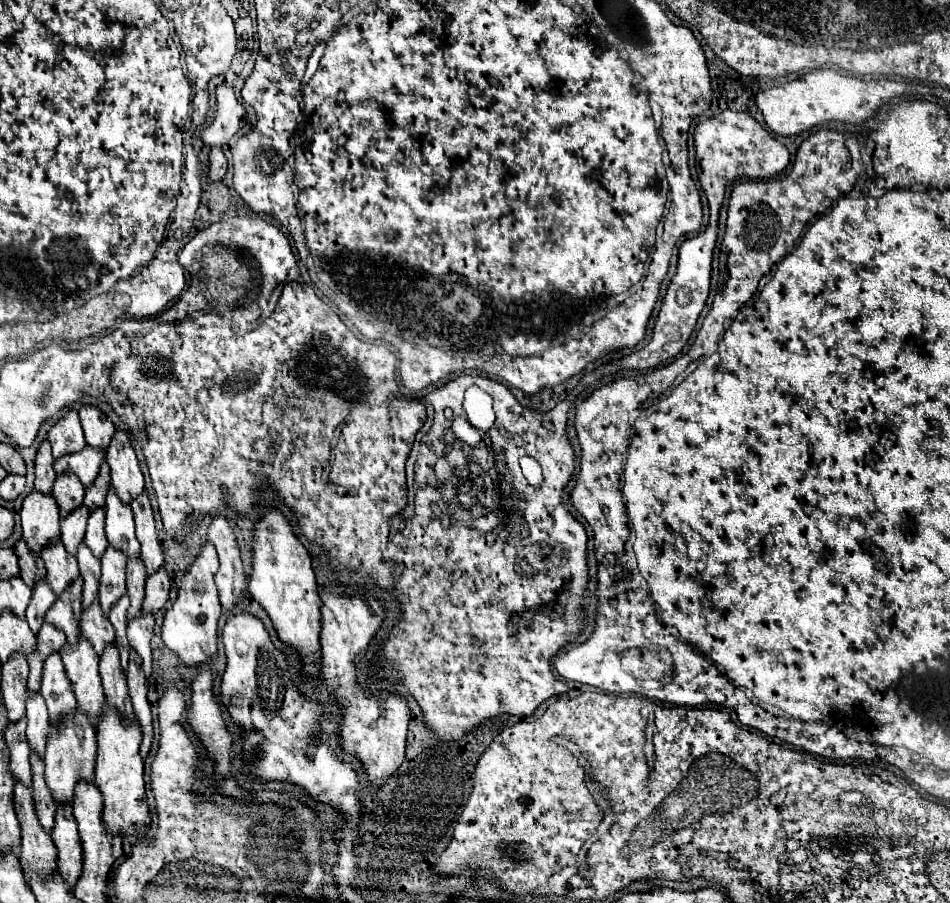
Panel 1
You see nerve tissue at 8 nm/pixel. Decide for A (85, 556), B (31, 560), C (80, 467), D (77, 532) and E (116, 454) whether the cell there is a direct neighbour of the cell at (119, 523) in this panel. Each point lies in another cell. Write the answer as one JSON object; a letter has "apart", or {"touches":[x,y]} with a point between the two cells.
{"A":"apart","B":"apart","C":"apart","D":"apart","E":{"touches":[119,496]}}

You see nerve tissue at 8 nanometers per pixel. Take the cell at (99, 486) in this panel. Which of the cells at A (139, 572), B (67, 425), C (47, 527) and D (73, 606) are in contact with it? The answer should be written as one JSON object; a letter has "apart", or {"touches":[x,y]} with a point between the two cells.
{"A":"apart","B":"apart","C":"apart","D":"apart"}

